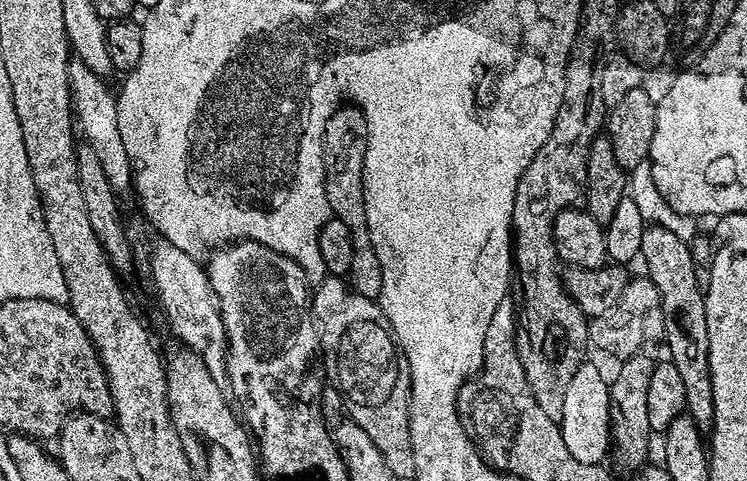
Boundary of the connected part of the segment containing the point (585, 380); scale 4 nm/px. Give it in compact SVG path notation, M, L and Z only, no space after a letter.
M585 360L580 364L573 381L570 382L569 389L566 390L565 405L562 406L562 414L558 423L567 450L578 459L578 462L590 465L601 464L609 455L611 447L609 390L610 384L607 377L604 378L591 360Z

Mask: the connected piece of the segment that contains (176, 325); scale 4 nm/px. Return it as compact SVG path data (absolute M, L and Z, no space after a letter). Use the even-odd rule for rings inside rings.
M167 242L160 245L152 252L152 284L160 295L160 304L168 315L168 324L177 336L183 347L190 349L194 354L206 362L206 370L214 378L214 382L223 385L224 377L224 340L226 329L223 318L220 317L219 302L216 300L216 291L208 280L205 265L200 264L195 255L178 250L178 246Z

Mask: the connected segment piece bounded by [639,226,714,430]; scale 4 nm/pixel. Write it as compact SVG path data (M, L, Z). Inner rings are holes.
M645 227L642 234L642 246L639 259L644 260L648 279L658 286L658 294L662 298L662 314L664 315L663 343L668 344L667 359L677 368L678 374L686 385L686 412L692 417L701 430L711 429L714 422L714 390L712 389L712 375L710 374L710 330L706 330L706 302L705 289L698 286L698 277L694 274L694 258L688 249L689 243L672 234L662 227Z

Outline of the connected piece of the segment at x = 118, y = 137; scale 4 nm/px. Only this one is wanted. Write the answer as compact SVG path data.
M72 58L68 62L68 85L72 91L72 110L78 132L85 136L86 146L94 150L98 162L102 162L102 170L106 170L106 178L110 186L117 190L131 189L134 184L132 163L126 154L126 146L122 146L122 134L118 134L118 110L116 109L117 93L108 89L109 81L105 77L94 74L86 62Z

